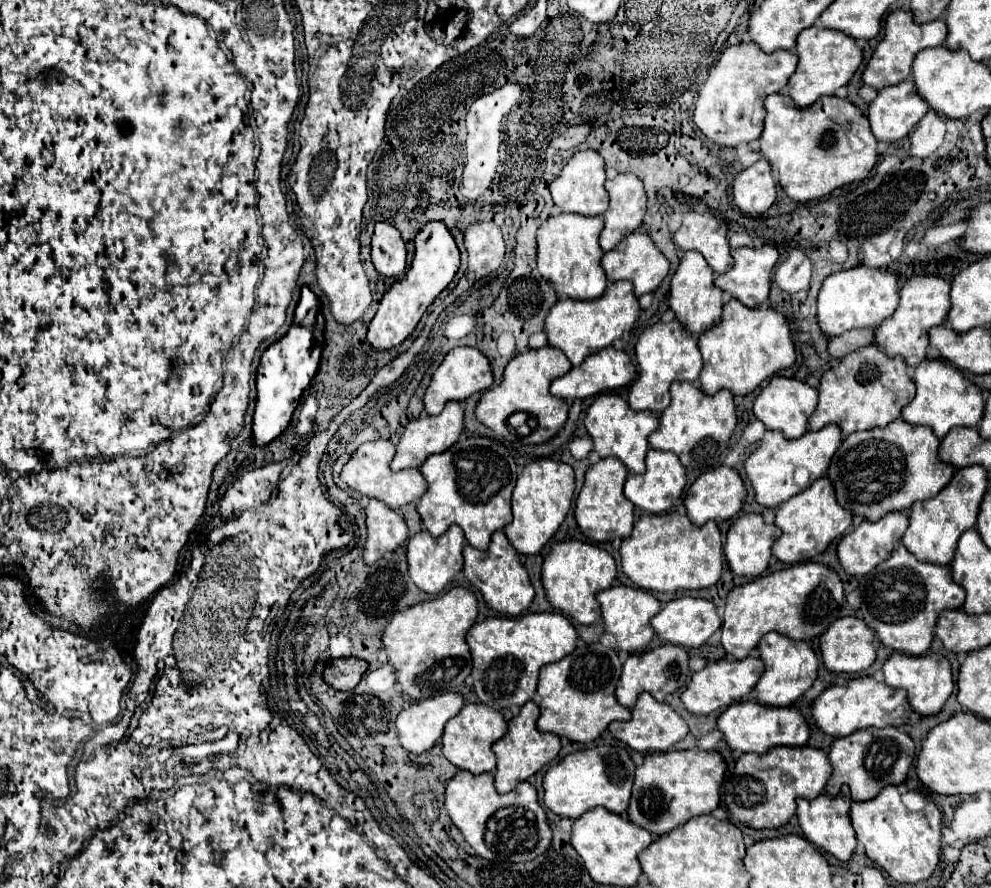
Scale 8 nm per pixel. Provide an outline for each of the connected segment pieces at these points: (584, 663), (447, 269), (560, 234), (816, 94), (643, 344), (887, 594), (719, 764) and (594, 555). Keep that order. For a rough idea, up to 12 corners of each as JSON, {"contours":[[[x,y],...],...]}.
{"contours":[[[578,641],[540,671],[538,729],[590,743],[612,721],[618,653]],[[440,221],[416,235],[408,273],[368,325],[372,349],[408,339],[454,279],[460,251]],[[600,217],[538,229],[538,271],[562,297],[598,299]],[[842,31],[798,35],[788,95],[808,107],[858,71],[864,53]],[[678,319],[636,343],[632,409],[664,411],[676,379],[702,371],[698,337]],[[902,543],[860,577],[860,617],[886,647],[926,653],[966,591]],[[718,751],[650,753],[632,823],[654,835],[720,803]],[[576,539],[542,565],[548,601],[582,625],[600,615],[596,593],[616,561]]]}

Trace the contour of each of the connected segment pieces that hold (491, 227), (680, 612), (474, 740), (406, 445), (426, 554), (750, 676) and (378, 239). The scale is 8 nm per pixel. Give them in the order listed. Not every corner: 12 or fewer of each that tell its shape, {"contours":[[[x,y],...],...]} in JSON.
{"contours":[[[494,223],[464,231],[468,279],[496,271],[504,259],[502,231]],[[700,597],[666,603],[652,627],[690,649],[722,627],[714,603]],[[468,703],[446,723],[444,757],[482,775],[508,731],[502,713]],[[446,403],[436,417],[412,419],[392,471],[420,467],[464,431],[464,407]],[[464,531],[408,539],[414,583],[438,595],[462,569]],[[718,659],[692,675],[690,713],[728,707],[756,687],[764,661]],[[390,223],[372,235],[372,263],[380,275],[400,275],[406,245]]]}

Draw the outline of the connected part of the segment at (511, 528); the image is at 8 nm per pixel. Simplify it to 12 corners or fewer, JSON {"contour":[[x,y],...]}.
{"contour":[[552,459],[522,469],[504,529],[534,555],[572,505],[574,469]]}

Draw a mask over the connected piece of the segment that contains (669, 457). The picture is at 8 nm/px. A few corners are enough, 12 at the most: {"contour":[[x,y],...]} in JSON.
{"contour":[[650,449],[624,495],[646,513],[668,511],[686,487],[670,451]]}

